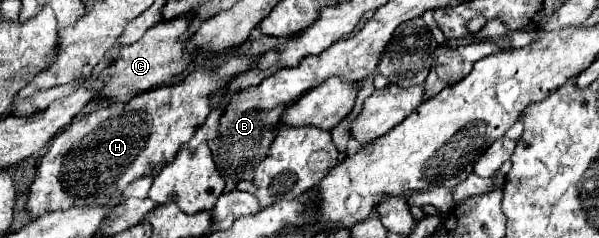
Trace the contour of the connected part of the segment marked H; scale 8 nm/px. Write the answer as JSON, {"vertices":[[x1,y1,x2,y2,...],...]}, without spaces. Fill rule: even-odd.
{"vertices":[[230,55,224,61,224,65,216,71,194,71,180,85,150,89,146,93,136,95,130,103,112,103,108,107,102,107,84,115,80,121,74,121,66,131,62,131,58,137,52,139,50,151,42,159,36,181,30,187,32,193,26,205,26,213,32,219,36,219,48,211,86,207,86,205,104,205,110,199,122,199,122,189,126,189,134,179,152,175,152,173,156,175,160,171,160,165,174,161,178,149,192,139,196,127,202,125,202,121,212,111,214,107,212,95,220,91,220,87,228,83,232,77,250,69,250,65,256,63,256,59,258,57],[150,165,156,165,156,169,152,171]]}

